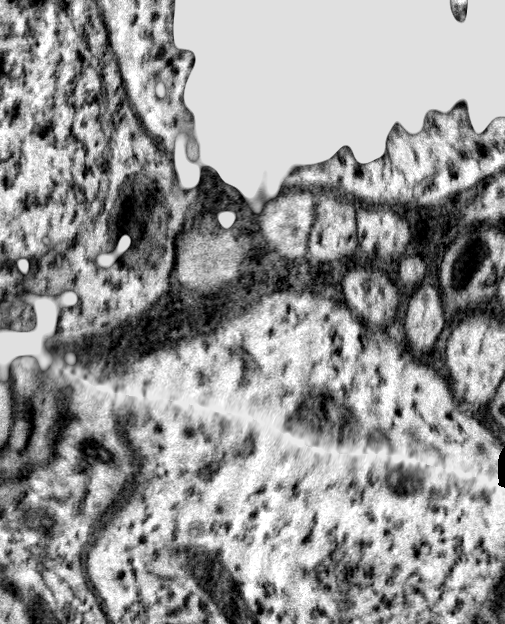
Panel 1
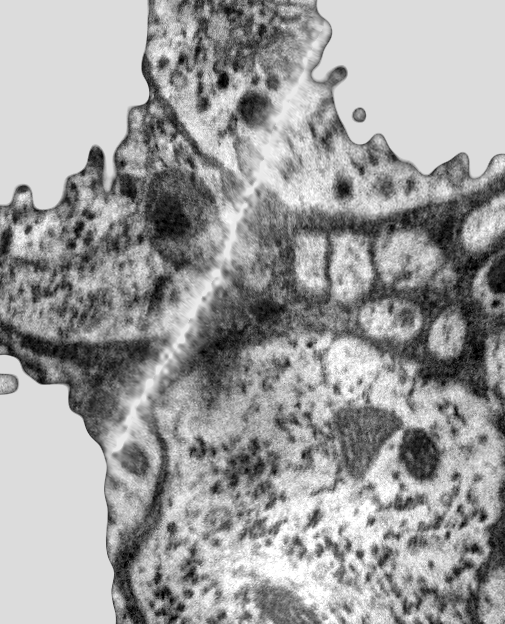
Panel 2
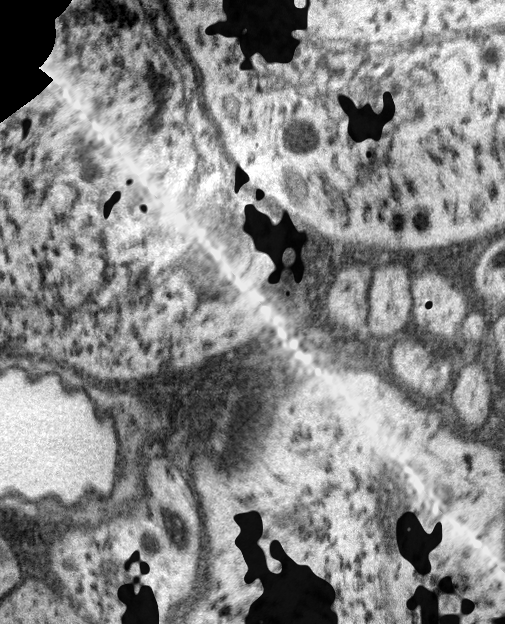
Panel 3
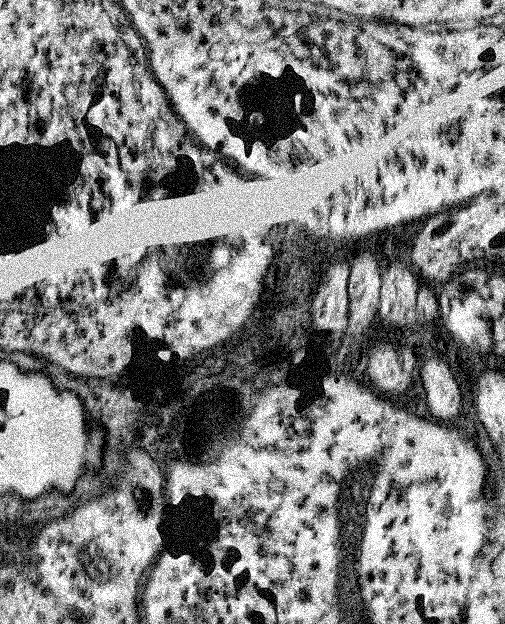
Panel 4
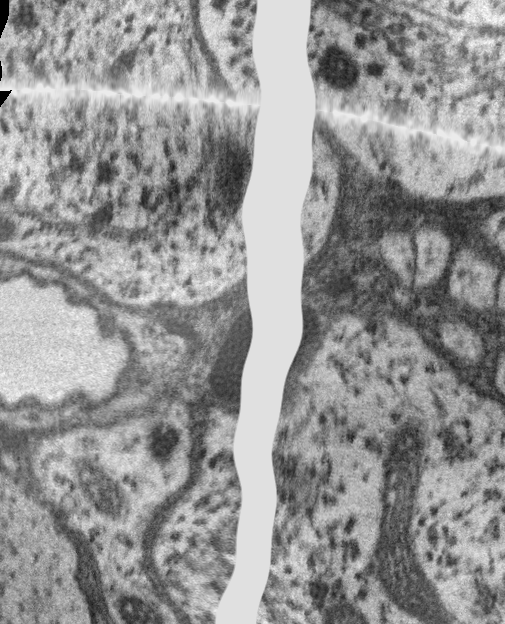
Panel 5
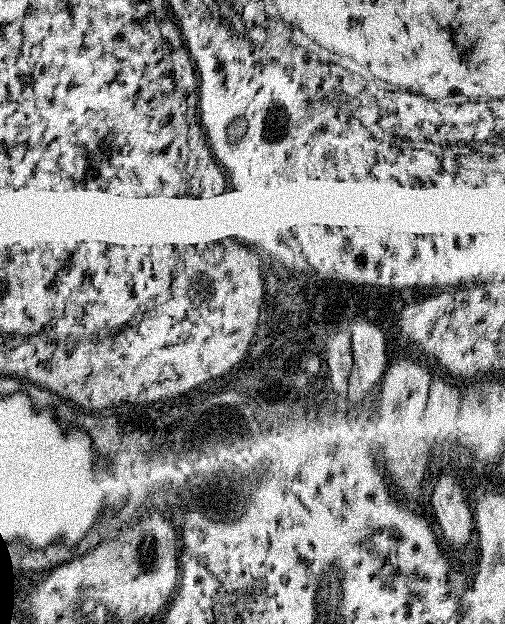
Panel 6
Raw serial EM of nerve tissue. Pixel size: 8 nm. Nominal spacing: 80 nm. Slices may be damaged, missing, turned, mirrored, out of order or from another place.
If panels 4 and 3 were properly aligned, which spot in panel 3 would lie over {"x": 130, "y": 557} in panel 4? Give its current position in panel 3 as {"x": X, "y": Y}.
{"x": 171, "y": 601}

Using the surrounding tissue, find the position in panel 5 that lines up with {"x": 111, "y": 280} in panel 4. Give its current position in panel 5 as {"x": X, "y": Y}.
{"x": 147, "y": 206}

